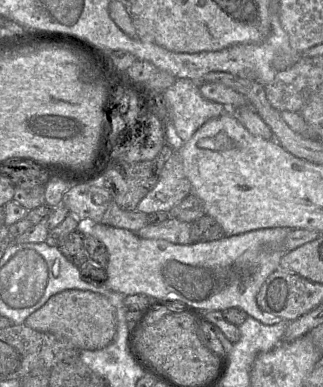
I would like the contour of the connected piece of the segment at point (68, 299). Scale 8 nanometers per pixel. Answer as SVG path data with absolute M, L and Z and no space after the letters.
M77 289L64 290L51 296L42 307L26 318L24 325L37 331L53 333L60 336L71 342L79 350L102 349L114 340L116 334L115 310L108 299L92 291Z

